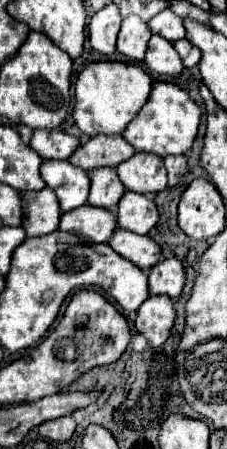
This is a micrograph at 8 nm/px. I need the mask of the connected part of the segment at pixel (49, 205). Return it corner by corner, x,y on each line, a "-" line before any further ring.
48,186
40,192
24,194
24,204
26,204
24,230
28,236
46,236
52,230
58,230
60,206
56,194

